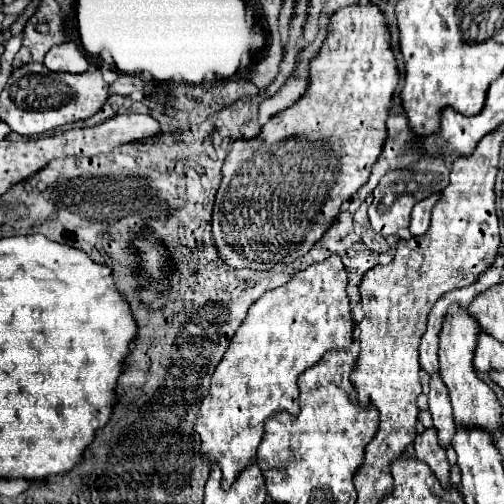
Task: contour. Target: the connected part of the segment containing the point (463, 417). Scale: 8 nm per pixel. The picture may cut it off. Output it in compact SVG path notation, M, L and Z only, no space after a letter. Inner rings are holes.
M449 307L443 319L443 327L439 333L439 375L449 389L449 397L453 403L453 417L457 425L487 429L489 433L499 431L501 407L487 383L483 383L473 369L473 355L477 347L477 335L481 333L479 323L469 315L467 307Z

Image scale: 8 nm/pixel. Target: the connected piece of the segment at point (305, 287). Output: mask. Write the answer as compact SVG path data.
M331 255L323 263L313 263L305 271L295 273L289 283L259 297L231 339L213 373L211 391L203 399L195 419L201 451L211 465L221 469L221 487L225 491L257 457L255 451L265 419L281 411L299 413L299 373L315 365L325 353L345 351L351 345L353 321L345 287L347 273L337 255Z

